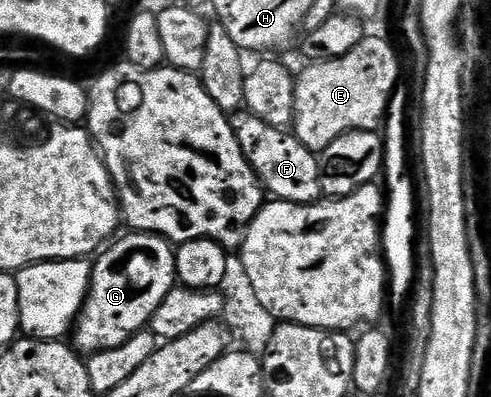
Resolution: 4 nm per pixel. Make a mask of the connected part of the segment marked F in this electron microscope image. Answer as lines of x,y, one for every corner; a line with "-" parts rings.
246,108
232,113
230,119
233,132
237,136
237,144
241,144
241,152
249,160
264,191
272,199
296,202
302,206
320,201
323,189
316,151
305,148
305,144
301,144
294,133
288,132
282,126
265,124
265,120
253,116

